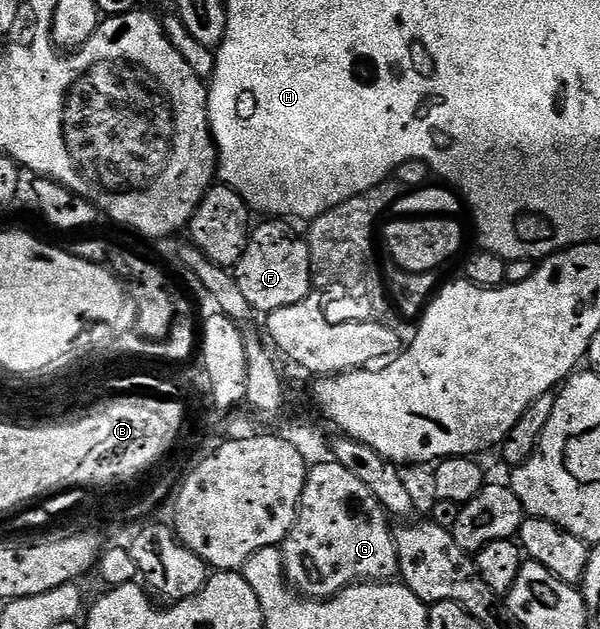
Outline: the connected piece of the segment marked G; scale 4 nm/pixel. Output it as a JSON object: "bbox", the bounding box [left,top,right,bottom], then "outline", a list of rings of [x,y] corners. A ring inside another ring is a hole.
{"bbox":[280,463,398,598],"outline":[[[333,463],[311,467],[306,473],[296,522],[280,545],[287,581],[307,598],[329,598],[352,584],[393,581],[398,576],[398,555],[395,529],[390,528],[390,523],[390,513],[374,497],[372,490],[349,470],[344,470],[344,466]]]}

